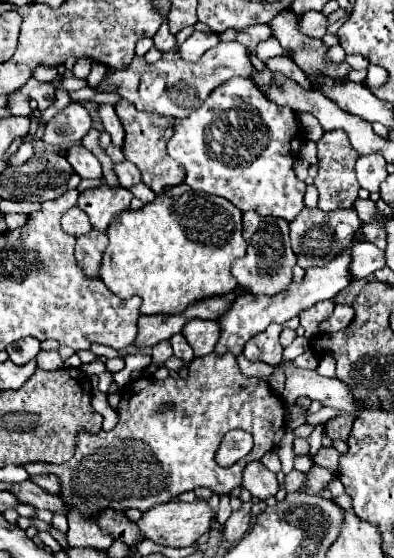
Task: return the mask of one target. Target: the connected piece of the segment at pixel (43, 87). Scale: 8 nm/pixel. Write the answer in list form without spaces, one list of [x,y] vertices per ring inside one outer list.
[[[30,78],[30,82],[26,82],[16,92],[22,92],[22,94],[34,98],[38,102],[38,108],[40,110],[46,110],[48,106],[54,104],[54,88],[50,84],[46,84],[46,82],[38,82],[34,78]]]

